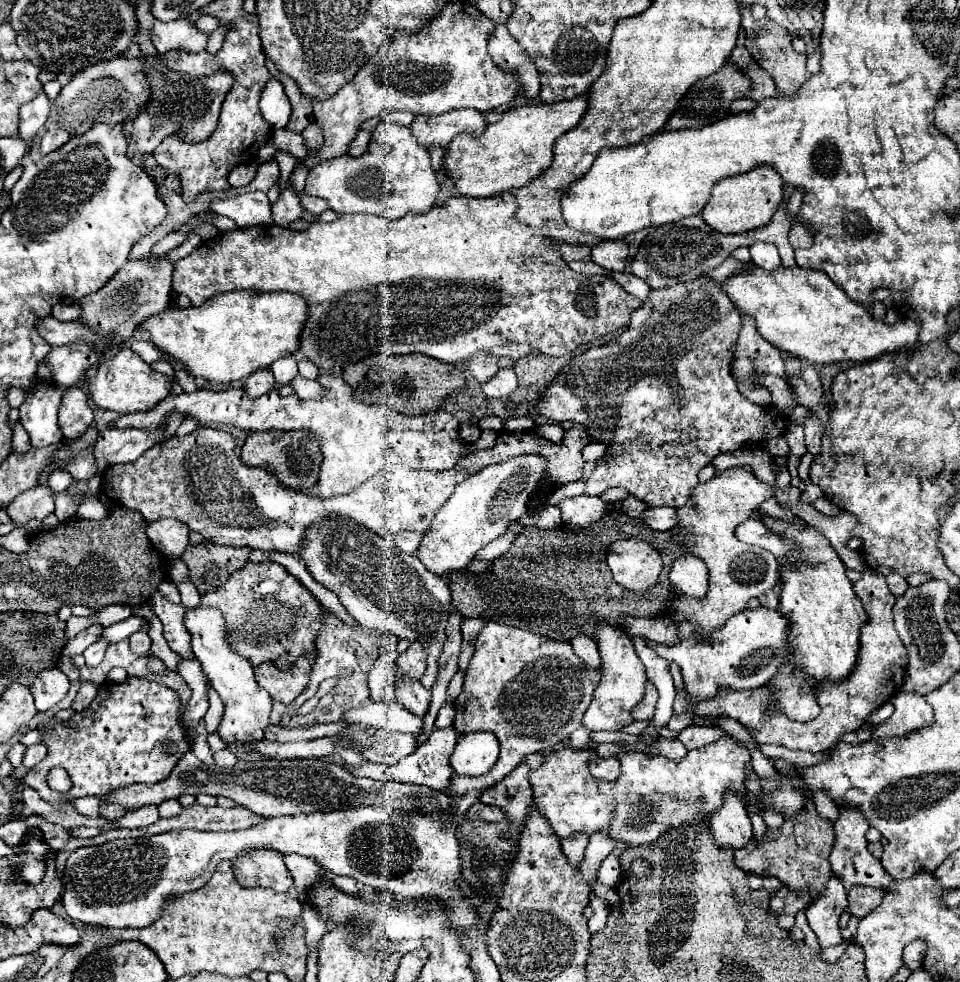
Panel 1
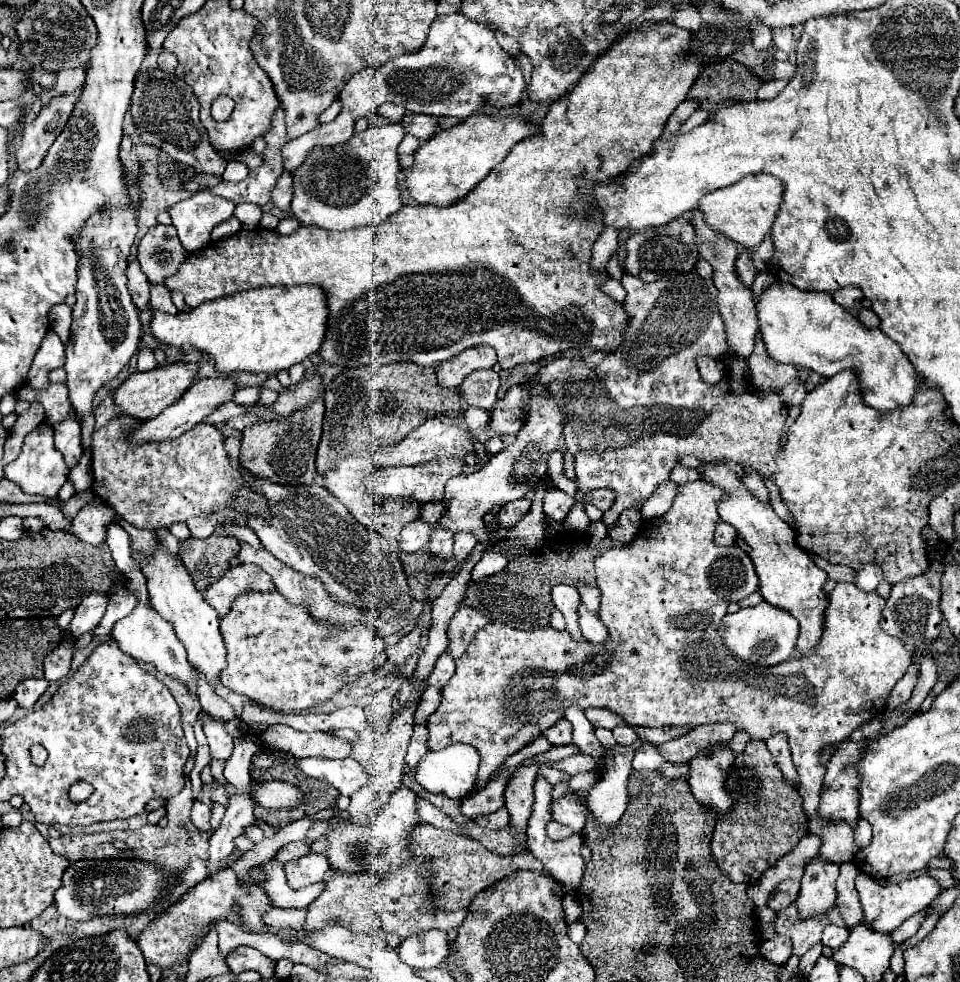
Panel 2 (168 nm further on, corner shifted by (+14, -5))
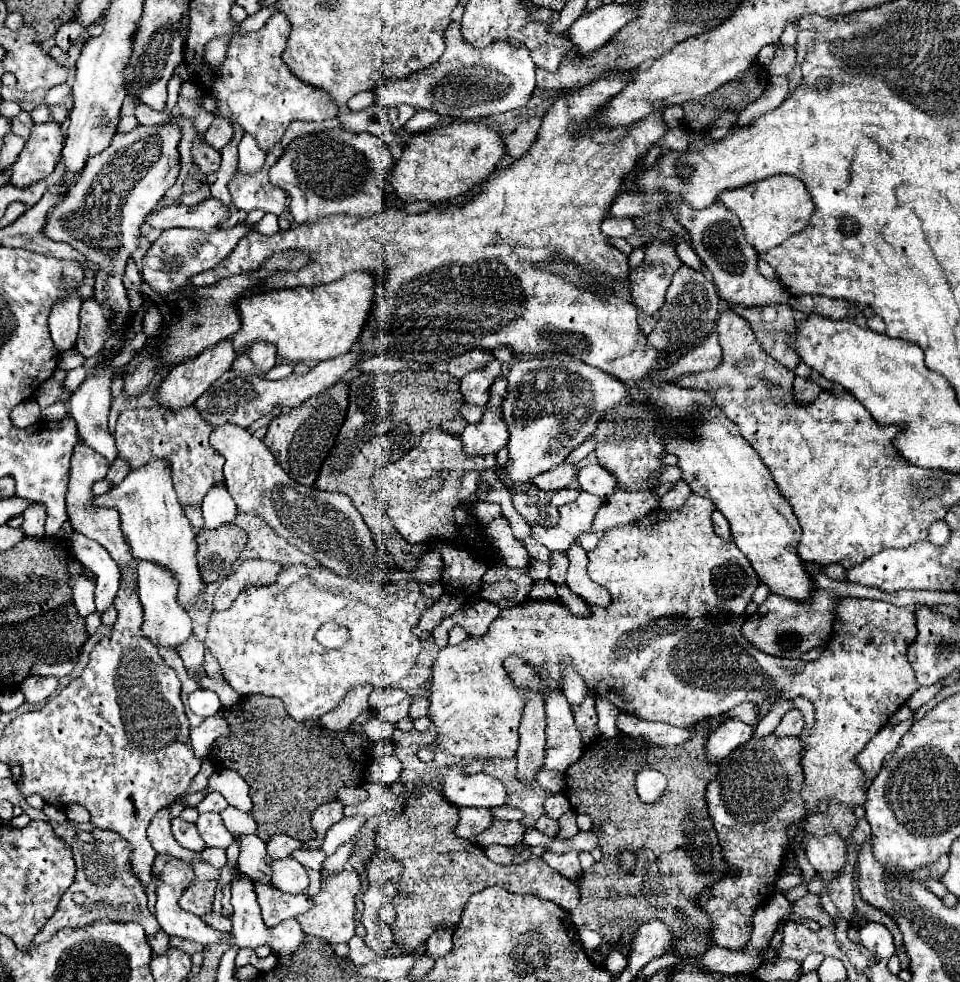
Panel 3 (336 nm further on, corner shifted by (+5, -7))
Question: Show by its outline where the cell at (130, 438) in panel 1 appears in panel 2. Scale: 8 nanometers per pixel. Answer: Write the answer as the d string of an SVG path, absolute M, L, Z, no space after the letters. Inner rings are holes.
M206 377L206 379L198 379L184 395L180 401L176 401L174 405L166 407L158 417L144 421L142 427L138 427L136 431L132 431L132 441L136 443L148 443L148 441L166 441L170 437L178 437L186 431L190 431L196 423L200 423L202 419L206 419L208 415L212 415L214 411L218 411L224 403L232 401L234 391L238 389L238 381L232 377Z

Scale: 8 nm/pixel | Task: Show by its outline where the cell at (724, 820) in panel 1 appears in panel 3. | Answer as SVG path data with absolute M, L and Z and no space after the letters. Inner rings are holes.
M729 719L727 723L723 723L723 727L719 731L713 731L707 739L707 759L715 765L719 765L733 749L737 749L739 745L747 743L751 739L753 727L737 721L737 719Z

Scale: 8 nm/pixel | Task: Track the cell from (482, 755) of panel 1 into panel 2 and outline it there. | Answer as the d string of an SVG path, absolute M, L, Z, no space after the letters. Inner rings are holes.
M456 743L456 745L450 745L442 751L426 753L426 757L422 757L422 761L418 763L414 779L416 779L416 783L420 783L430 793L444 793L450 799L464 799L476 789L478 763L480 763L478 751L472 745Z

